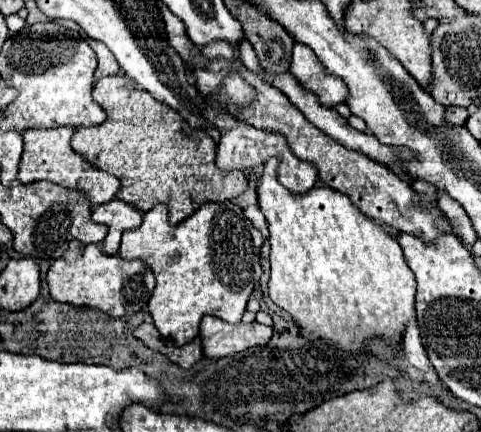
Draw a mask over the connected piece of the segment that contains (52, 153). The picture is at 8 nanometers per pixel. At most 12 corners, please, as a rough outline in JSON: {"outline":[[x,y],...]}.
{"outline":[[72,127],[28,129],[18,181],[108,203],[120,181],[70,147]]}

